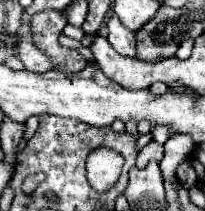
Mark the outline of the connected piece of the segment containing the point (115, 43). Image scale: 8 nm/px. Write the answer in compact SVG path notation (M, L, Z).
M112 16L108 20L108 30L110 30L110 34L108 34L110 46L118 54L124 54L128 58L134 58L136 56L136 48L134 48L136 46L136 38L134 38L134 34L128 28L124 28L122 22L116 16Z

